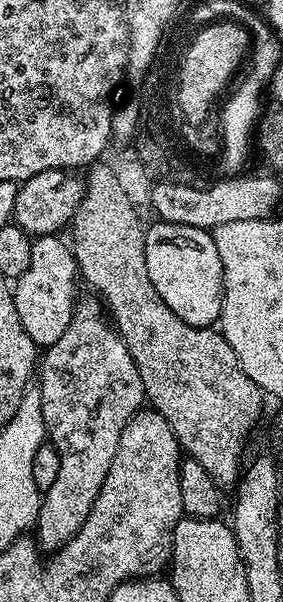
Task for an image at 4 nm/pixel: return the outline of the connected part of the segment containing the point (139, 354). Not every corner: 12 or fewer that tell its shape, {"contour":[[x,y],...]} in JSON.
{"contour":[[105,162],[72,218],[93,284],[188,459],[243,471],[261,388],[147,275],[146,225]]}

